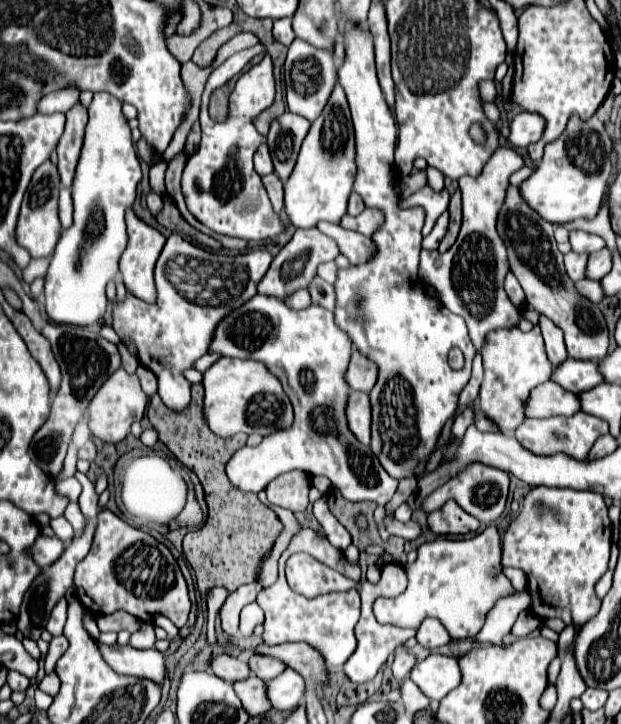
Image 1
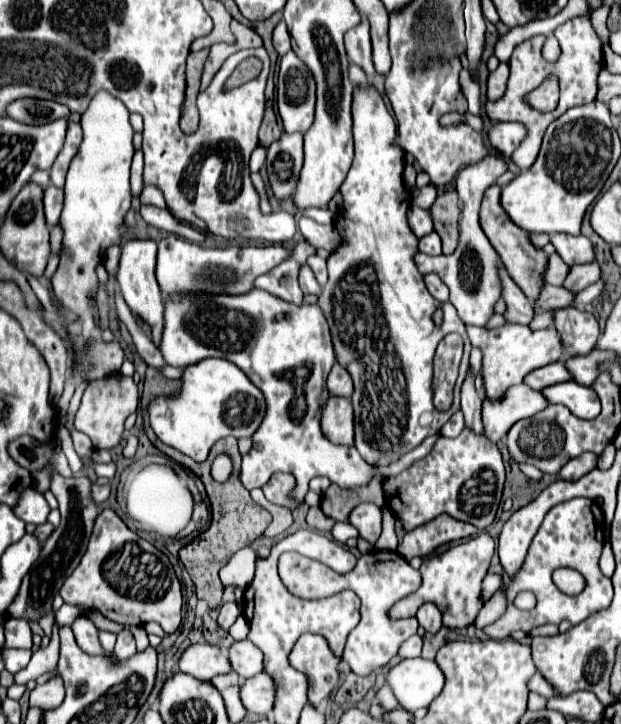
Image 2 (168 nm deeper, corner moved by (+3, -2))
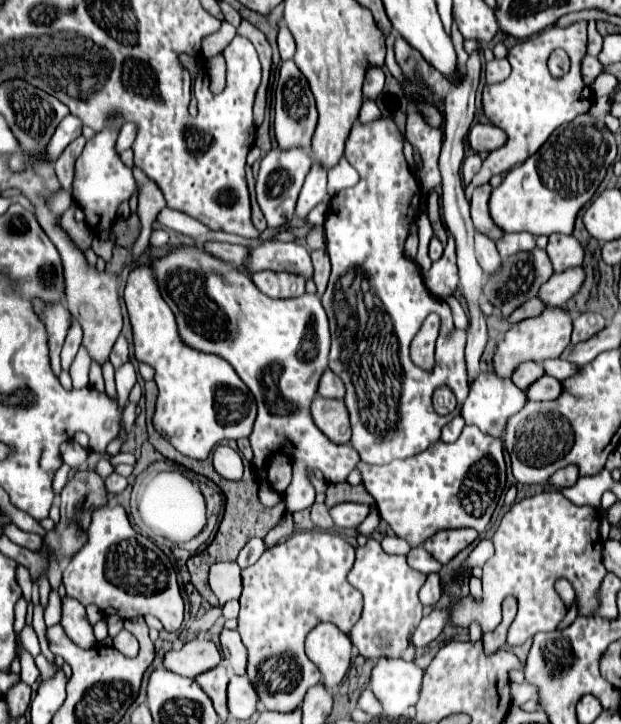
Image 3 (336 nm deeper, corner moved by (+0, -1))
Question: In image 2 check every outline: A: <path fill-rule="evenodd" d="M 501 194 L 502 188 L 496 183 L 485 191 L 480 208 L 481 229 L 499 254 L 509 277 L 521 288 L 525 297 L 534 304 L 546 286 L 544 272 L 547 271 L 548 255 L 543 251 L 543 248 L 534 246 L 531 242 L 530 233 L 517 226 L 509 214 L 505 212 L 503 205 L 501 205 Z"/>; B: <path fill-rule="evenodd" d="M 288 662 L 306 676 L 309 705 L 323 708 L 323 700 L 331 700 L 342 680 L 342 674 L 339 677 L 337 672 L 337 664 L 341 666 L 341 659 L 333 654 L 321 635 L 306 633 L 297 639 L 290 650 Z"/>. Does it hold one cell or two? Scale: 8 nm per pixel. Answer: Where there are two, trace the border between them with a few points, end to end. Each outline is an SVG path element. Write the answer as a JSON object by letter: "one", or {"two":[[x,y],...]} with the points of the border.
{"A":"one","B":"one"}

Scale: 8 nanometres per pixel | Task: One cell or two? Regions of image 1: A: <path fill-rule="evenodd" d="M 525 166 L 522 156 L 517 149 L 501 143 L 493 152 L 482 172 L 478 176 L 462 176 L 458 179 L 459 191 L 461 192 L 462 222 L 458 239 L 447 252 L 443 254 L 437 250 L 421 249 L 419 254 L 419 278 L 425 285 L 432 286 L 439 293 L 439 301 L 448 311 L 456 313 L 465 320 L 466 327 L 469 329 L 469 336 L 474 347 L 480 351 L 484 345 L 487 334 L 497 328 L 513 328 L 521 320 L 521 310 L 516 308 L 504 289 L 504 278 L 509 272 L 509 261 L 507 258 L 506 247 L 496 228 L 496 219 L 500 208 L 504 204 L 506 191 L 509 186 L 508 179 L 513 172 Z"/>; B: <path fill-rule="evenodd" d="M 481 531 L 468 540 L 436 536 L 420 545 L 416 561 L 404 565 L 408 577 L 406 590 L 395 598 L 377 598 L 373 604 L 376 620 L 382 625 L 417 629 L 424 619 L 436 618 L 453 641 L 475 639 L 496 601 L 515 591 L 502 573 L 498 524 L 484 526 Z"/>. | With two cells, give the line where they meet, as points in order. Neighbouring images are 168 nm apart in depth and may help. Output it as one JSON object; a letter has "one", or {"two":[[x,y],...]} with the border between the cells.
{"A":"one","B":"one"}

